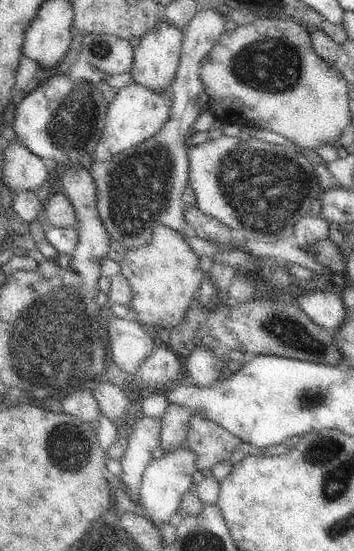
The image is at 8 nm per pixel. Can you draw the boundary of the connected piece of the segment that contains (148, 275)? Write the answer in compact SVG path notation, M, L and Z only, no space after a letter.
M167 225L156 226L152 239L145 246L127 250L118 263L121 273L130 282L131 308L139 320L153 329L170 329L182 322L202 283L204 272L199 267L199 259L200 256L186 241L186 236Z

